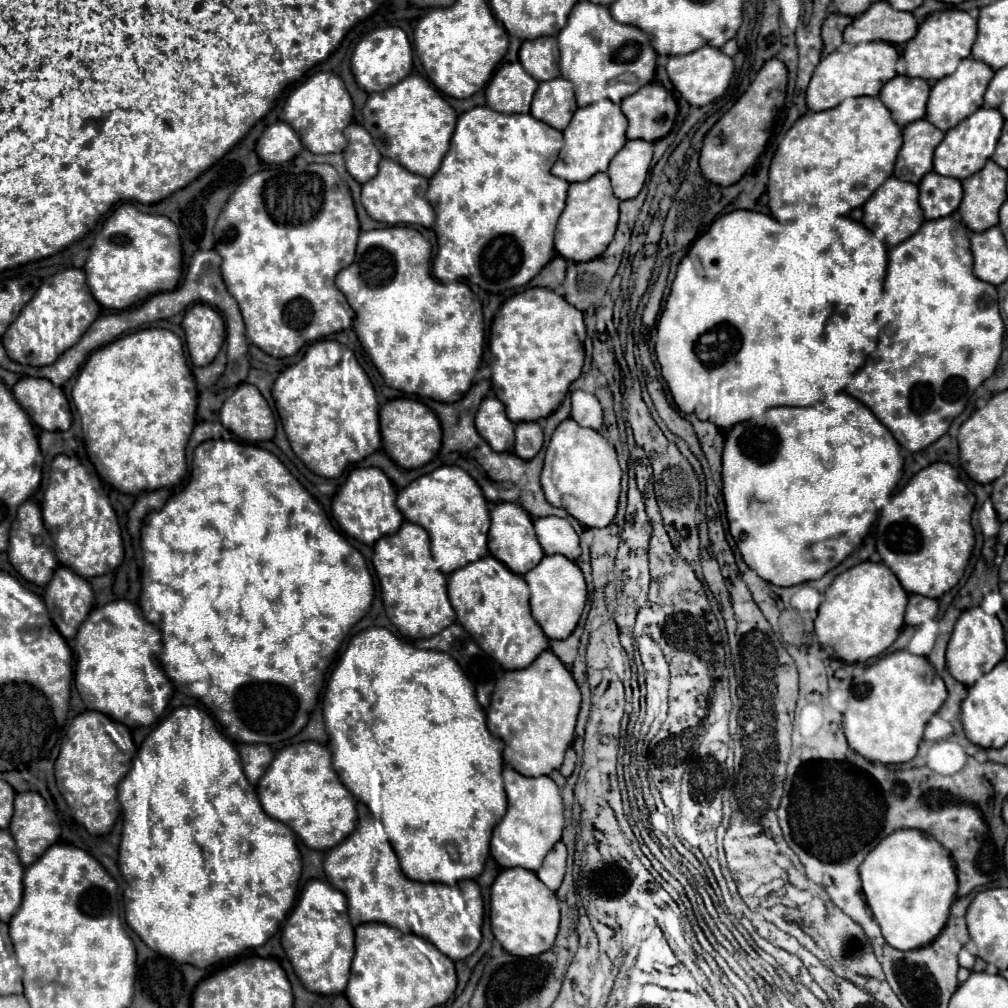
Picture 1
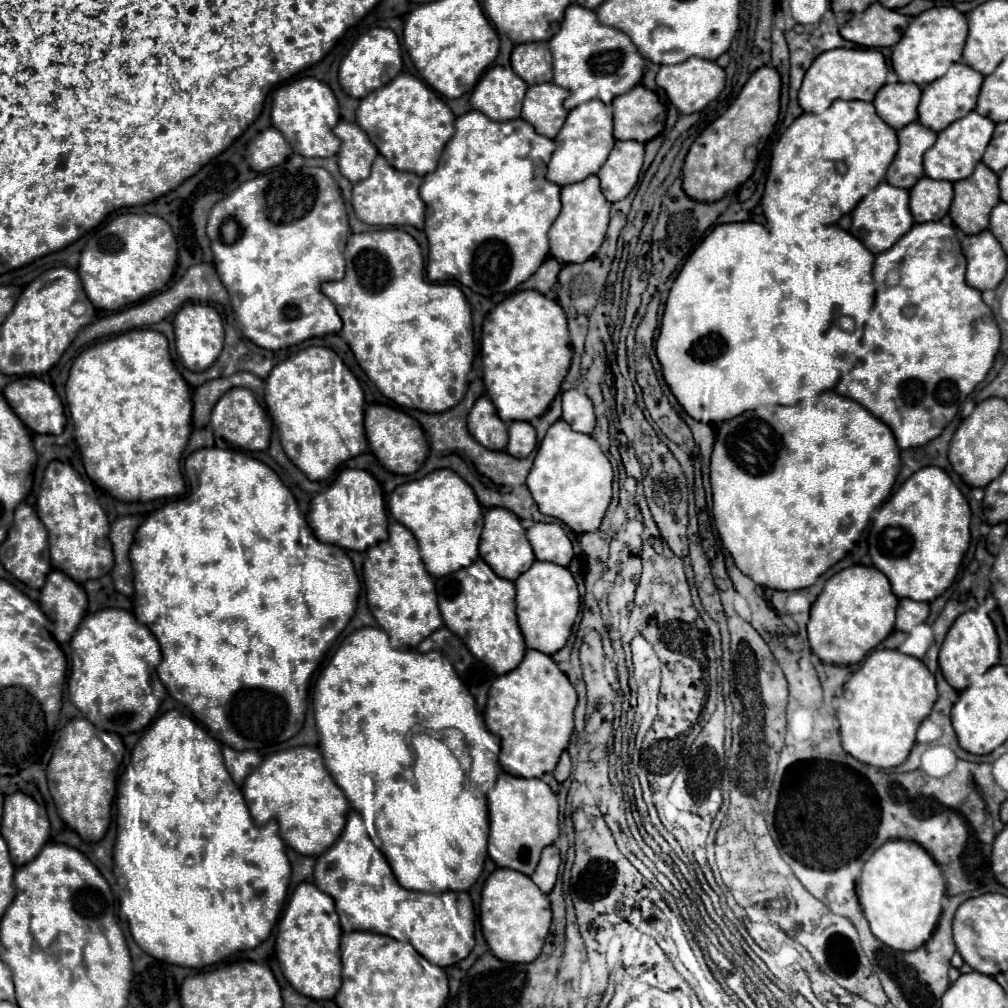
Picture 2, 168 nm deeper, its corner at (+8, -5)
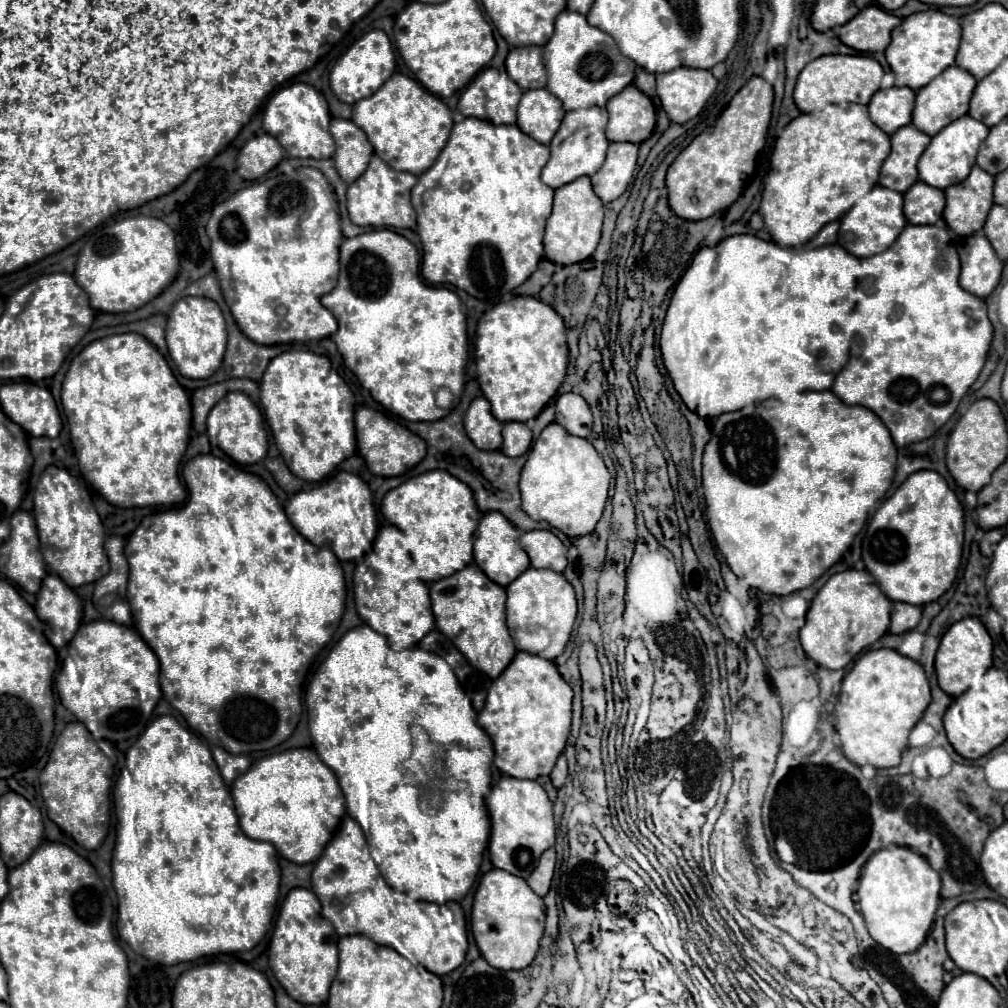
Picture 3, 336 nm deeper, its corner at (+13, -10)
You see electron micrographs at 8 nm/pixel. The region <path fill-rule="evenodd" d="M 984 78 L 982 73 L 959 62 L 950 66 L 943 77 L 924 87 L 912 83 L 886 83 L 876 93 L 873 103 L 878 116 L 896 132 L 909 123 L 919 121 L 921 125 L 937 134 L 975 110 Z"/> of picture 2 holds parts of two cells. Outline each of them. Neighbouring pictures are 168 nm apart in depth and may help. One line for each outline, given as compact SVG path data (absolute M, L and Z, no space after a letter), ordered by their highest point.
M963 62L953 64L943 77L939 77L936 81L922 87L923 93L920 104L918 104L917 121L936 134L948 128L948 125L975 110L984 78L982 73L975 71Z
M912 83L884 84L873 100L878 116L898 132L918 120L918 104L923 90Z

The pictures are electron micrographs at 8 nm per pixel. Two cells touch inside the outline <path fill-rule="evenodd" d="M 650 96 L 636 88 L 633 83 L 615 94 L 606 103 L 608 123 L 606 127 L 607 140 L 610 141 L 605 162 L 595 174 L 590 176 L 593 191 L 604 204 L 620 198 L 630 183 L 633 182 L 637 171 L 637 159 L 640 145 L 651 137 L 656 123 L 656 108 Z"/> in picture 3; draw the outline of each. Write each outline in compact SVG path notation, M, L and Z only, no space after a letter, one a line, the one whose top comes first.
M633 83L615 94L606 103L608 123L607 140L632 142L641 145L651 137L656 123L656 108L650 96Z
M610 142L605 162L590 176L593 191L604 204L620 198L633 182L639 148L632 142Z

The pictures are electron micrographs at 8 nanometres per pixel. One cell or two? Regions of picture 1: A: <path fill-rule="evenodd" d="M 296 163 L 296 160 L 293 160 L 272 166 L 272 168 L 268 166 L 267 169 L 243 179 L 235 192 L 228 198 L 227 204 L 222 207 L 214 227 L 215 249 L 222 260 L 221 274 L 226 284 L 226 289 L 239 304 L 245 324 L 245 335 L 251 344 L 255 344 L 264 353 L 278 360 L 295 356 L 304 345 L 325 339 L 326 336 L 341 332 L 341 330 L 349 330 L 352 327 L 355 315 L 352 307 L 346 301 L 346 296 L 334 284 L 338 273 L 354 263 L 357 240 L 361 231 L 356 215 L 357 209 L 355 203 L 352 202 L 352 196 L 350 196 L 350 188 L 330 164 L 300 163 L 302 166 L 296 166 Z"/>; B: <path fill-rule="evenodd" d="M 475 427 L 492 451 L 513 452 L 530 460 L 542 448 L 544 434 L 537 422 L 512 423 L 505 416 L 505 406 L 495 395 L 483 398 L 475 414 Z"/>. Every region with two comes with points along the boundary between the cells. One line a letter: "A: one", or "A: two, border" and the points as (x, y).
A: one
B: two, border (515, 423), (514, 437), (513, 451)

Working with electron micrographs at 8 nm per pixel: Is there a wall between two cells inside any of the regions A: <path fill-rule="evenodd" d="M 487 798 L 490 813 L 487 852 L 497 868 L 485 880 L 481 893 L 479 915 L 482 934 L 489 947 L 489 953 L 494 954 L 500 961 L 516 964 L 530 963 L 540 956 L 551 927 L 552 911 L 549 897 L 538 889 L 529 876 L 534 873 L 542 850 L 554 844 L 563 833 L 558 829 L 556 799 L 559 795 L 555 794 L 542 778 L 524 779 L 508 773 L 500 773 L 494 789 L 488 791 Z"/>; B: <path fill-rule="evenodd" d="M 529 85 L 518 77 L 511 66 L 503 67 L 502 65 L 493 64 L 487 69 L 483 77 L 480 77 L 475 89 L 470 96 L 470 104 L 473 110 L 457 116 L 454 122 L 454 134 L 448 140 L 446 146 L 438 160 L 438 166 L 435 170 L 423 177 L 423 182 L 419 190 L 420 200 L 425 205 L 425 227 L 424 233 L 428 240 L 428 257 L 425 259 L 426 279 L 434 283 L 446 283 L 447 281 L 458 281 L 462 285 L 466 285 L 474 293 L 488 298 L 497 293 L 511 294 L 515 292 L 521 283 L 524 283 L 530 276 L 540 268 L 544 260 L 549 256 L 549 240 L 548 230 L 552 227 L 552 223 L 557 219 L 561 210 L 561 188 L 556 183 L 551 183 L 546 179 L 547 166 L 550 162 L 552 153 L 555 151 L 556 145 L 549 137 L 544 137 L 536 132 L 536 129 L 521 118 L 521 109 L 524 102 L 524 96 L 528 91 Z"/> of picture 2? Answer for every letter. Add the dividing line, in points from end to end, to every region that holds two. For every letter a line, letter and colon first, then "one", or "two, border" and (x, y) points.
A: two, border (497, 868), (511, 868), (528, 876)
B: two, border (473, 110), (477, 109), (490, 118), (499, 121), (520, 118)

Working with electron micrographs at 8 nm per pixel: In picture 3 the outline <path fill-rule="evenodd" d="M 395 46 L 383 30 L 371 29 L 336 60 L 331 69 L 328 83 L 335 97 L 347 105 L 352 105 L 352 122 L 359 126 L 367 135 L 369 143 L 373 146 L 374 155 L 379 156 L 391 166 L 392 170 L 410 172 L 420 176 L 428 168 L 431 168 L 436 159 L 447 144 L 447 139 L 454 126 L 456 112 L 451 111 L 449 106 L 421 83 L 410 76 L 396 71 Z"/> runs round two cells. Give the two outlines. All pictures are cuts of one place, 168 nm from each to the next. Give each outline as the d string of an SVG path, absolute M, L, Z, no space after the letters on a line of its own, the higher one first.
M371 29L336 60L328 83L335 97L347 105L371 97L396 71L395 46L383 30Z
M394 71L371 97L353 103L350 120L367 135L374 155L392 170L420 176L431 168L447 144L456 120L453 116L456 112L449 109L442 97L426 90L418 80Z

